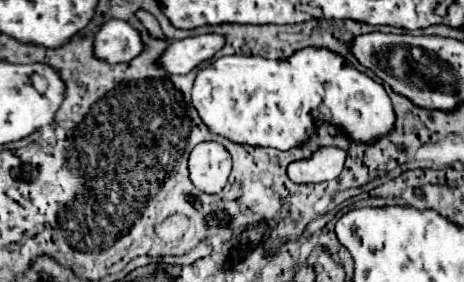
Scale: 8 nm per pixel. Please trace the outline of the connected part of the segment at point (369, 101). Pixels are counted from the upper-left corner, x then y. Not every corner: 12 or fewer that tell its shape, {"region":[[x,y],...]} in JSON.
{"region":[[314,46],[222,56],[192,104],[212,132],[288,150],[316,120],[394,128],[384,86]]}

